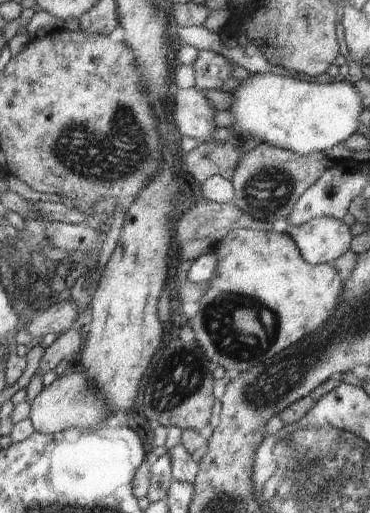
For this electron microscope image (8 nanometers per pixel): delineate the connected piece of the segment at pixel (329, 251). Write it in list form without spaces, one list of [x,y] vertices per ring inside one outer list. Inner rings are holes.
[[[332,217],[311,219],[303,225],[285,225],[285,232],[297,245],[301,257],[311,265],[333,264],[349,251],[354,236],[350,226]]]

